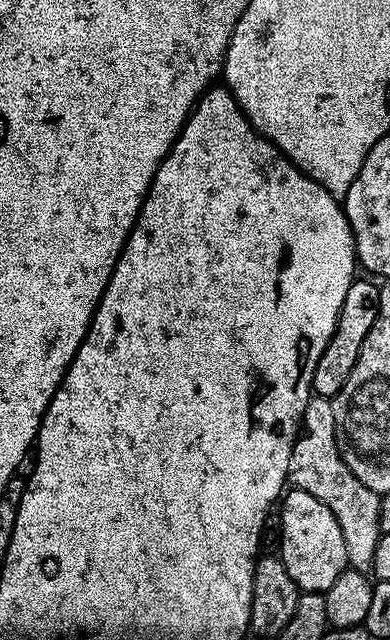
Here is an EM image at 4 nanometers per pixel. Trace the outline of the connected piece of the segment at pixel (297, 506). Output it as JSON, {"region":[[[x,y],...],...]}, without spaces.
{"region":[[[293,488],[284,495],[279,513],[281,515],[279,556],[291,580],[295,580],[297,589],[302,592],[323,592],[331,588],[331,584],[335,584],[335,580],[339,580],[339,576],[349,566],[347,544],[343,544],[343,531],[339,528],[339,520],[335,520],[331,508],[327,508],[323,500],[315,500],[311,492]]]}

